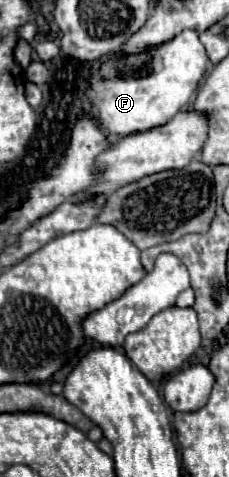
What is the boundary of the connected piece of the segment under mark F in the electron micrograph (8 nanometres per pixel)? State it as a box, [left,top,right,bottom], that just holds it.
[88,30,208,136]

